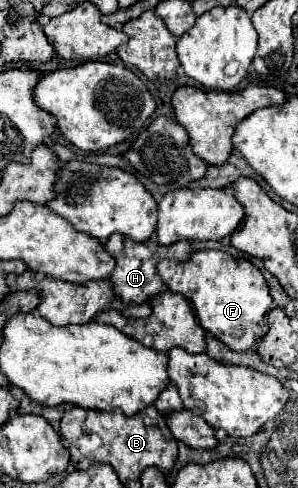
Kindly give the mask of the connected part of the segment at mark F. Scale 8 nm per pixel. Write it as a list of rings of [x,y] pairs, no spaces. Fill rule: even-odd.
[[[201,250],[195,252],[195,268],[193,272],[185,266],[191,266],[193,260],[187,264],[179,264],[173,260],[161,260],[157,270],[163,276],[169,290],[183,294],[195,308],[195,314],[203,326],[205,332],[221,340],[225,346],[229,346],[235,352],[247,352],[257,346],[257,340],[261,340],[267,330],[267,314],[273,306],[273,298],[269,294],[267,280],[245,258],[231,258],[229,254],[221,250]]]

